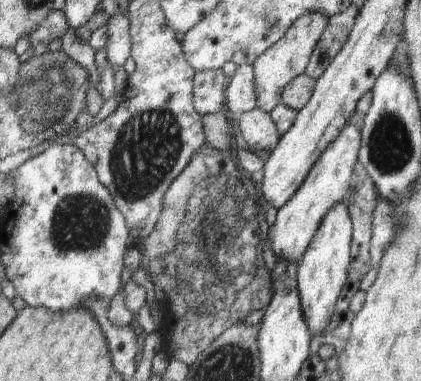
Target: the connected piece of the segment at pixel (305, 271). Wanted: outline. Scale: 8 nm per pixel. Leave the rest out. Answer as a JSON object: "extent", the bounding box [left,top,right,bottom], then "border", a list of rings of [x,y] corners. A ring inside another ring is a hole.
{"extent":[297,200,353,336],"border":[[[340,200],[334,204],[328,214],[322,218],[318,230],[306,252],[297,262],[297,284],[300,292],[300,310],[306,320],[306,326],[312,336],[320,334],[328,326],[334,315],[337,299],[340,297],[344,284],[346,284],[348,268],[351,258],[351,237],[353,227],[348,206]]]}

